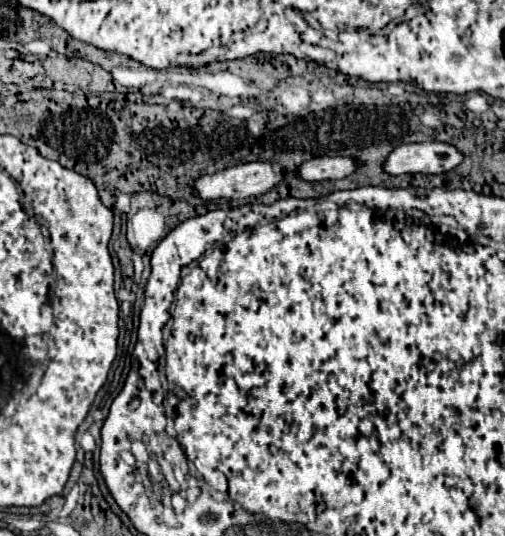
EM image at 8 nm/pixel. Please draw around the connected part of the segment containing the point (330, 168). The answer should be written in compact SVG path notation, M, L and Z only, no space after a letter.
M311 158L299 166L299 178L307 182L321 182L321 180L337 180L345 178L355 170L357 162L351 158Z

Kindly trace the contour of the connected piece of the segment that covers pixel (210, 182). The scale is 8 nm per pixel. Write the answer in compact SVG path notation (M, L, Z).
M249 162L233 168L225 168L215 174L199 176L193 182L193 194L201 200L215 198L249 198L265 194L275 184L281 182L281 176L273 172L273 166L267 162Z

